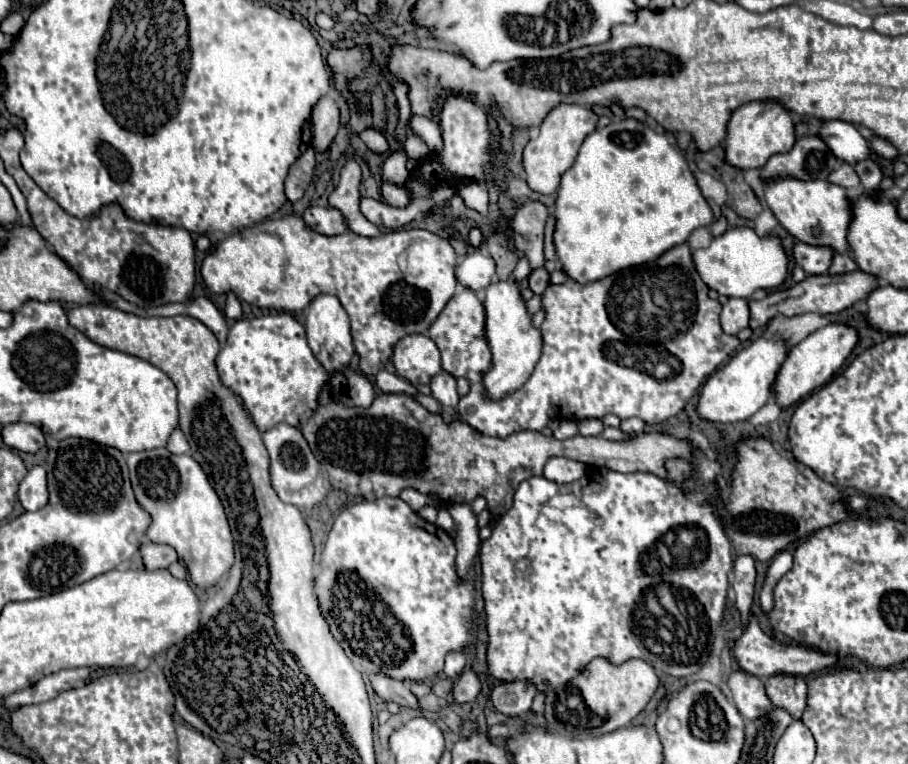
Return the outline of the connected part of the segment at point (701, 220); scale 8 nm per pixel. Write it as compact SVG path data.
M615 119L613 123L609 123L607 127L601 127L601 129L595 129L591 135L587 135L587 139L583 141L581 149L579 149L579 155L575 159L575 163L563 173L563 179L561 179L561 187L559 187L559 193L557 193L557 201L555 201L555 217L557 217L557 225L555 225L555 247L557 247L557 257L563 265L563 271L575 279L577 283L589 283L589 281L597 281L597 279L603 279L611 273L617 273L621 269L627 269L627 267L633 267L633 265L643 265L645 261L655 261L661 253L665 253L665 249L671 249L673 245L681 245L687 241L687 237L699 229L699 227L705 227L713 221L713 211L711 207L707 205L699 185L697 185L697 179L689 167L689 161L685 157L685 153L681 153L681 149L675 145L675 135L665 131L665 133L657 133L655 129L651 129L649 125L637 121L637 119Z

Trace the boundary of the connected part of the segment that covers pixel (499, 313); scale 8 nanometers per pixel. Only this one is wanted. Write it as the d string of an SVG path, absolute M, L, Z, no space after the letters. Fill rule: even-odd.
M505 279L491 283L487 287L487 297L483 305L487 313L487 327L485 327L487 341L493 353L493 369L483 375L483 385L491 399L501 399L503 395L519 389L531 377L541 357L543 341L541 341L541 331L531 323L531 315L519 293L517 281Z

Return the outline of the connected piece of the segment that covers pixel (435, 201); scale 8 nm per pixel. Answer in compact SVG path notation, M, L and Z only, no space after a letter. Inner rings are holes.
M443 187L433 191L433 197L423 197L423 199L413 199L407 207L399 209L399 207L391 207L383 201L375 201L369 197L361 199L361 213L375 223L377 227L387 227L387 229L401 229L407 223L411 223L417 213L427 213L433 209L443 209L445 203L453 197L453 189L451 187Z

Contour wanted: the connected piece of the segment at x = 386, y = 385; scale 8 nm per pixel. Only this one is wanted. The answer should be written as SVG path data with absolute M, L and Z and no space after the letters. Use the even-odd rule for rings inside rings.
M379 371L377 373L377 381L375 381L377 389L383 391L383 393L405 393L405 395L417 395L419 391L405 379L397 377L395 373L389 373L389 371Z

